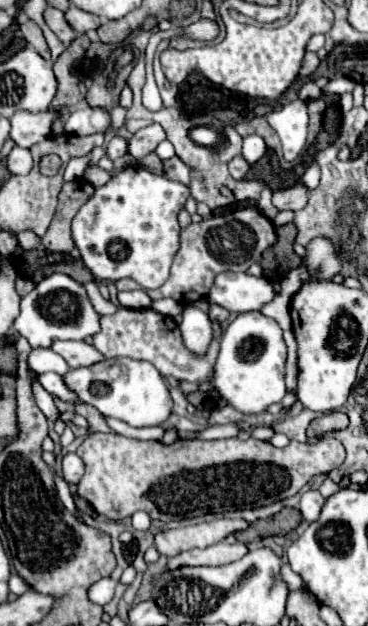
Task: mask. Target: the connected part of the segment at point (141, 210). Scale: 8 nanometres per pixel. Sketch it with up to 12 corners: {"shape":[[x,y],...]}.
{"shape":[[130,165],[72,219],[100,281],[168,279],[186,185]]}

